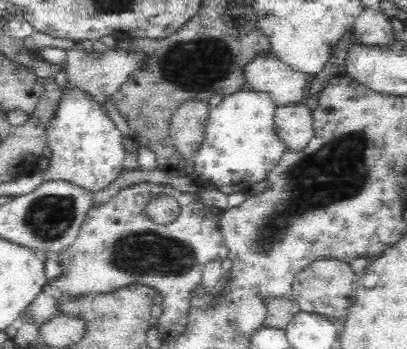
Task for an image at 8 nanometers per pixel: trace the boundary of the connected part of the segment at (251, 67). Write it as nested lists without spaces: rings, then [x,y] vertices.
[[[259,52],[242,69],[246,88],[267,92],[276,107],[304,101],[308,95],[309,76],[281,61],[275,52]]]

